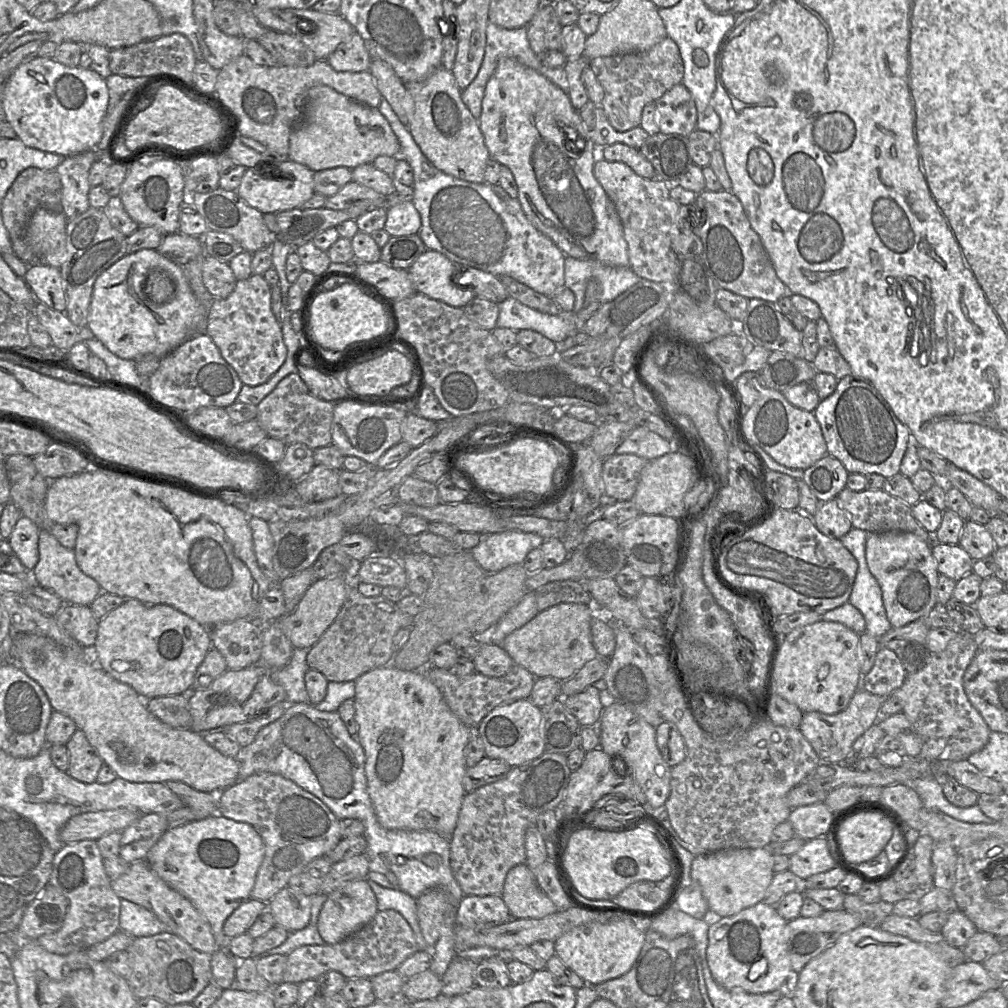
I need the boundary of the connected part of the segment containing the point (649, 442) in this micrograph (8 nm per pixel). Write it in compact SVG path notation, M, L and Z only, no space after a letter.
M637 426L617 447L617 454L634 454L652 460L674 452L674 446L645 426Z

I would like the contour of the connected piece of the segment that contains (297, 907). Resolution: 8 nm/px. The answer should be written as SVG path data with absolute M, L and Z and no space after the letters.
M286 886L271 899L268 909L276 925L292 933L308 925L311 915L311 897Z

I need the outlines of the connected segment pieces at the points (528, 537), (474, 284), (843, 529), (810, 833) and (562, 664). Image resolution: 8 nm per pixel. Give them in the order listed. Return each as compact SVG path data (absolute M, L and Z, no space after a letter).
M517 530L480 535L480 543L470 551L479 565L491 572L522 564L527 554L544 542L538 534Z
M458 267L455 282L459 286L471 288L476 296L497 304L501 303L509 296L497 276L476 268Z
M837 497L820 502L812 519L817 529L830 538L840 539L853 527L849 515L838 504Z
M824 802L792 808L788 821L795 835L805 841L826 836L832 811Z
M557 604L539 612L527 624L510 633L502 647L514 664L524 667L536 678L554 677L565 681L598 656L591 637L591 621L595 615L594 605Z

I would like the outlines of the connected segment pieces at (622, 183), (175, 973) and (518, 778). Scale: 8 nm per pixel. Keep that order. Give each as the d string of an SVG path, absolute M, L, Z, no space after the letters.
M600 156L593 174L613 202L628 245L630 268L642 279L671 285L679 254L692 251L679 230L679 205L670 197L670 185L662 179L645 179L623 162L607 161Z
M171 932L134 938L126 951L130 957L131 973L124 978L126 978L133 995L137 999L157 998L166 1005L192 1003L212 982L211 955L194 949L182 938Z
M544 752L540 757L534 759L521 766L512 767L508 775L496 782L484 785L472 792L466 793L462 805L458 814L458 820L453 836L450 840L450 866L452 868L453 875L462 889L464 895L476 895L476 896L488 896L488 895L499 895L502 896L504 889L504 882L507 873L511 868L518 864L526 863L527 854L525 849L525 834L528 828L536 826L537 818L542 813L548 810L555 810L561 807L561 803L564 799L569 781L571 776L571 770L567 763L567 755Z

